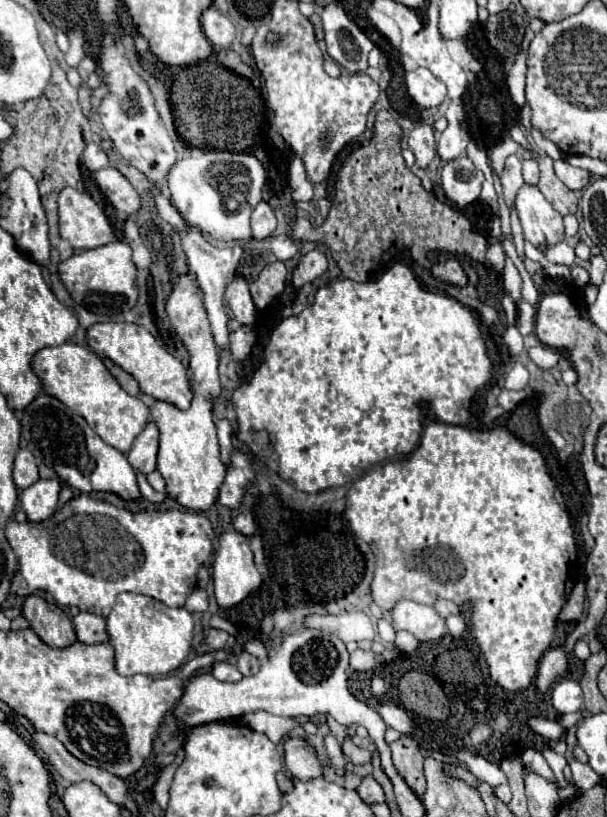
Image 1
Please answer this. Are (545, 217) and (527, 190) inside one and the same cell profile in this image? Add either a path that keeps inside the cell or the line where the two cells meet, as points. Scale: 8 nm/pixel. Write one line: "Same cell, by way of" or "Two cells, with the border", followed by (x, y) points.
Same cell, by way of (535, 204)

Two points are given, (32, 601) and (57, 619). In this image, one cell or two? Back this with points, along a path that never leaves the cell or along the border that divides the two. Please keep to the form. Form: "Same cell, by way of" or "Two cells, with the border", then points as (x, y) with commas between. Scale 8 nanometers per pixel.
Same cell, by way of (40, 607)

